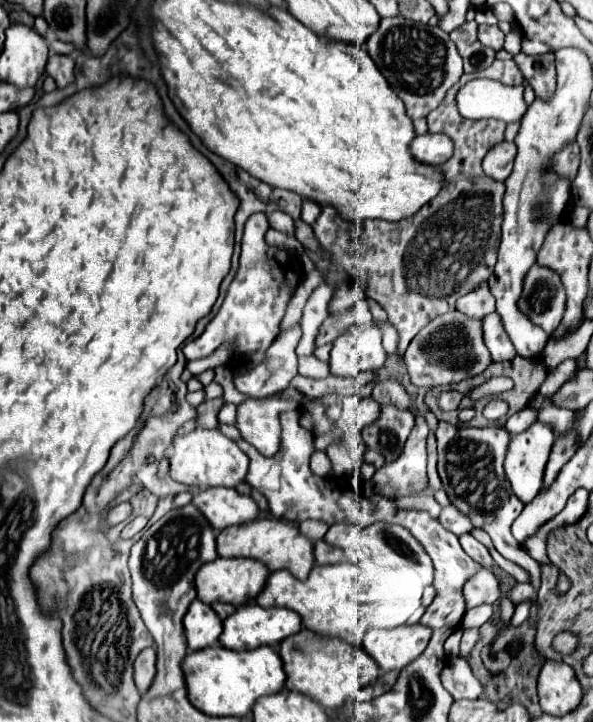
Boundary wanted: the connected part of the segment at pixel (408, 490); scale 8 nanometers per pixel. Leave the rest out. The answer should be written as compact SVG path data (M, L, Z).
M417 417L417 423L403 447L403 453L395 461L379 467L371 479L379 495L383 497L415 495L429 487L425 471L427 433L429 433L427 421L423 417Z

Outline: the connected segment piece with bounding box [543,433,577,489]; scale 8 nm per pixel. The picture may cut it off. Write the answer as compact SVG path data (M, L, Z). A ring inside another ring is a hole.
M573 433L555 439L555 443L551 447L549 461L547 461L545 477L543 477L543 489L547 485L551 485L551 481L555 481L555 473L559 473L559 469L575 455L575 451L577 451L577 445L575 445L575 435Z

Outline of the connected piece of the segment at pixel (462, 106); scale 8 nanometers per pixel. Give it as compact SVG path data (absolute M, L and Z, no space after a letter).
M473 79L457 93L459 113L467 119L519 121L527 111L523 85L503 85L493 79Z

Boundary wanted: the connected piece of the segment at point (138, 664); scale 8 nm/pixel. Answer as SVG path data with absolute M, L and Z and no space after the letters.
M143 649L139 653L139 657L135 659L135 685L139 689L139 693L147 693L147 689L151 687L155 673L157 673L157 651L155 649Z

